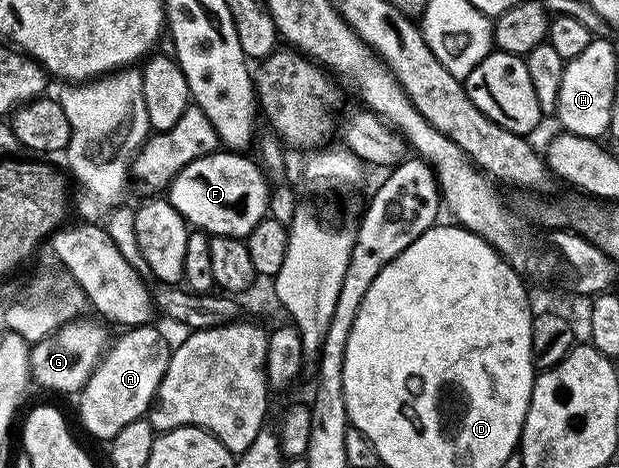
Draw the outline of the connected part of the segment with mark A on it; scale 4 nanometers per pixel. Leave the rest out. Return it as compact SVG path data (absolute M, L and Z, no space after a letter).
M149 324L125 329L124 335L105 349L96 371L79 391L80 422L94 437L110 440L126 424L147 415L170 357L170 345L154 327Z

